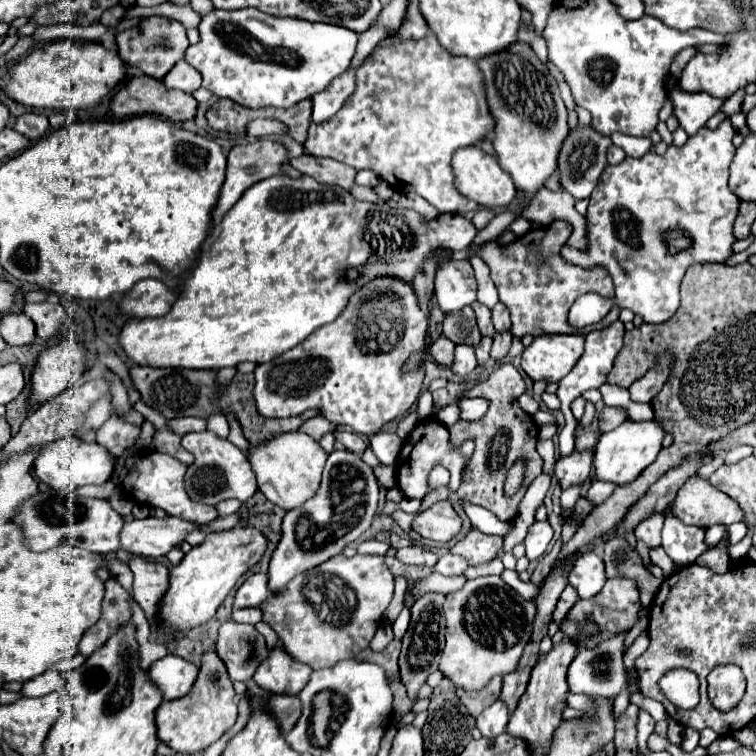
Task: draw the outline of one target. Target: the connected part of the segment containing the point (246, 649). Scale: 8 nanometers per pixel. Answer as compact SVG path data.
M229 620L219 628L217 654L223 658L233 682L247 682L269 656L269 650L265 648L265 638L251 624Z

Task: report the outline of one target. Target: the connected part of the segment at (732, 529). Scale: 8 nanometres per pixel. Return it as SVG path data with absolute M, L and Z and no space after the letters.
M739 522L739 524L731 524L729 526L729 532L727 532L727 544L729 546L733 546L733 544L737 544L737 542L741 542L743 538L745 538L745 534L747 534L747 528L745 528L745 524L743 522Z

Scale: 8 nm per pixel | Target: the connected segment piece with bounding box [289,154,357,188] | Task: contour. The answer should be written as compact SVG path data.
M311 154L291 158L289 164L295 170L299 170L301 174L313 176L317 182L337 184L341 188L351 188L353 182L355 182L355 174L357 174L355 168L351 168L343 162L337 162L333 158L317 158L317 156L311 156Z

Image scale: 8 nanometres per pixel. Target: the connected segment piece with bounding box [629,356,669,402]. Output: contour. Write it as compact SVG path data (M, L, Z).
M661 356L659 364L653 370L649 370L645 376L641 376L639 380L635 380L629 386L631 400L633 402L651 402L653 396L667 382L667 376L669 376L669 356Z

